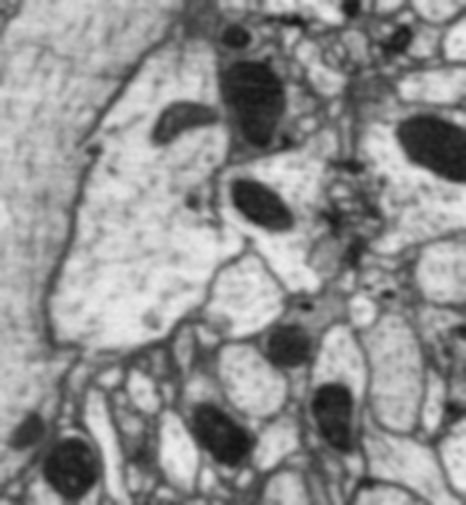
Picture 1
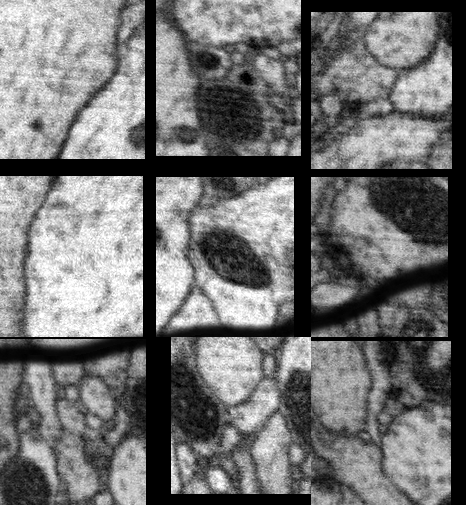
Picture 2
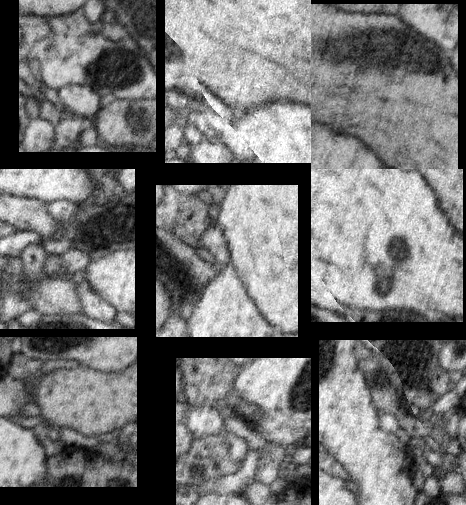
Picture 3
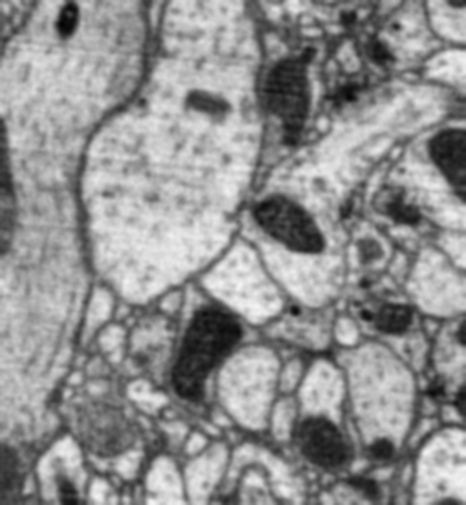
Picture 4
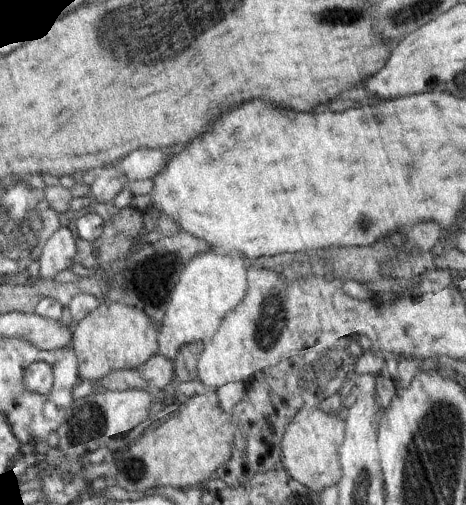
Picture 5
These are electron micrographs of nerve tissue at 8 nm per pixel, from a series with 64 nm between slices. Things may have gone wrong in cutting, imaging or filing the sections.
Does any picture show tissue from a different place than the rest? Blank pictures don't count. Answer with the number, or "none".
none

